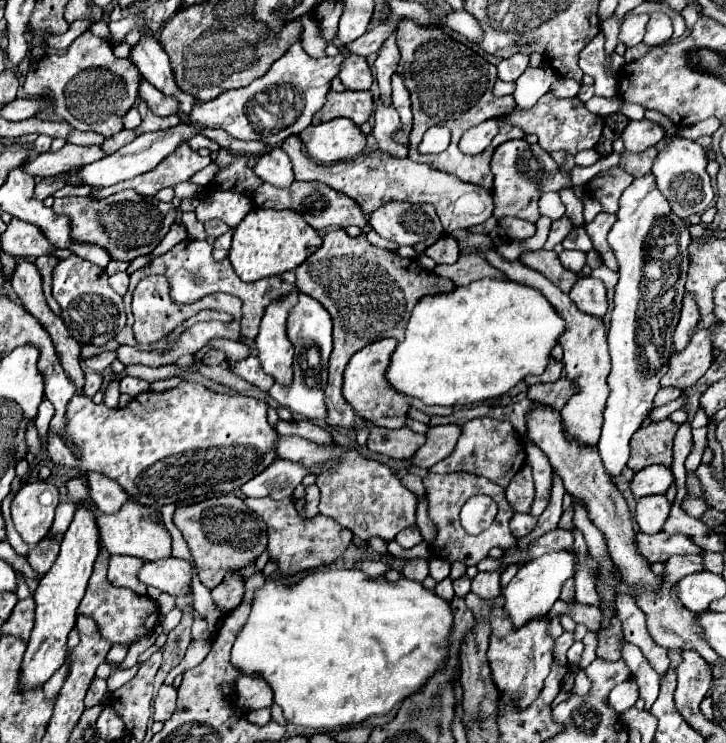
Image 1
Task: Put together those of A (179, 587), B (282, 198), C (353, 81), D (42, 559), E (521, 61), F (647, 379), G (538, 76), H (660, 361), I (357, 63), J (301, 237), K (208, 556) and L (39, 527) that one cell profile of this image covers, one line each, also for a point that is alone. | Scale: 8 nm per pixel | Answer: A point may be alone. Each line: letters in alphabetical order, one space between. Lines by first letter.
A
B
C I
D
E
F H
G
J
K
L

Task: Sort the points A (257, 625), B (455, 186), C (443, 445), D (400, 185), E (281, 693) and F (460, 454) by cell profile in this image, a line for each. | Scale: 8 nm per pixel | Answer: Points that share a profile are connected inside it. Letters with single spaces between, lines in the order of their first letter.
A E
B D
C
F

